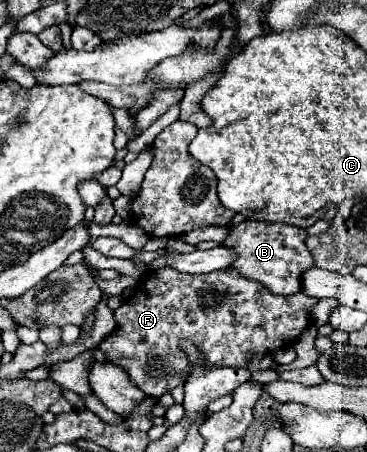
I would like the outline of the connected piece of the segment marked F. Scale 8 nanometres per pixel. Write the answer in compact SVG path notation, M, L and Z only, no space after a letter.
M171 266L165 268L147 268L139 278L131 298L127 298L119 310L113 312L117 328L111 332L111 338L105 338L99 348L105 352L107 360L119 368L123 368L131 382L141 388L147 396L161 398L165 392L171 392L175 386L185 386L191 376L191 360L185 350L179 346L181 340L191 340L199 352L205 366L219 368L247 368L255 354L271 354L277 348L293 344L301 332L311 324L311 310L317 304L315 298L305 294L279 296L269 292L261 282L249 280L241 276L235 268L215 270L209 274L183 274Z

